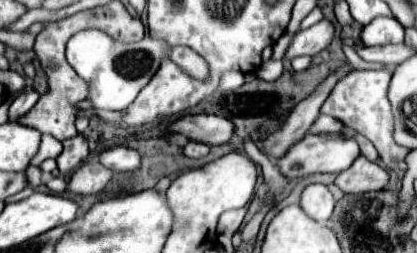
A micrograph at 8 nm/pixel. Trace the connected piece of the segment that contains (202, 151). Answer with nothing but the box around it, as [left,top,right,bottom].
[183,141,209,159]

